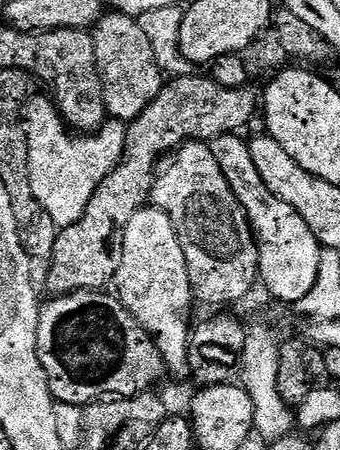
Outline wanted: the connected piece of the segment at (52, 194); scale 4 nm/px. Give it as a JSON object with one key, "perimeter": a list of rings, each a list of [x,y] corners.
{"perimeter":[[[46,97],[28,101],[25,107],[25,125],[27,127],[27,136],[31,143],[29,148],[29,184],[33,184],[33,196],[37,196],[37,204],[41,204],[41,208],[50,218],[55,221],[56,227],[62,228],[69,224],[77,224],[77,220],[81,220],[81,216],[85,216],[85,208],[89,208],[89,200],[93,200],[93,194],[97,192],[97,188],[105,180],[105,176],[109,176],[109,172],[113,172],[117,168],[117,164],[123,159],[124,140],[128,123],[118,122],[116,120],[104,121],[98,131],[90,136],[83,136],[79,143],[75,143],[70,138],[72,135],[59,134],[61,128],[64,129],[65,123],[58,111],[53,108],[52,103]]]}

